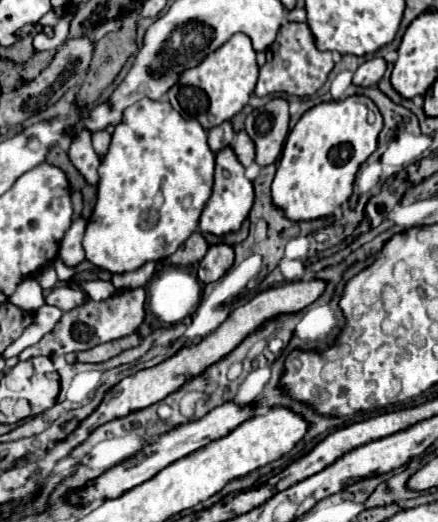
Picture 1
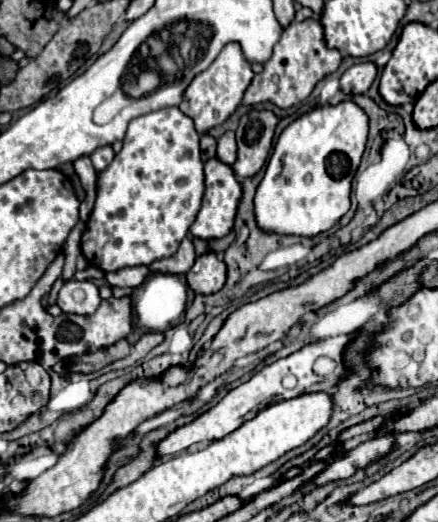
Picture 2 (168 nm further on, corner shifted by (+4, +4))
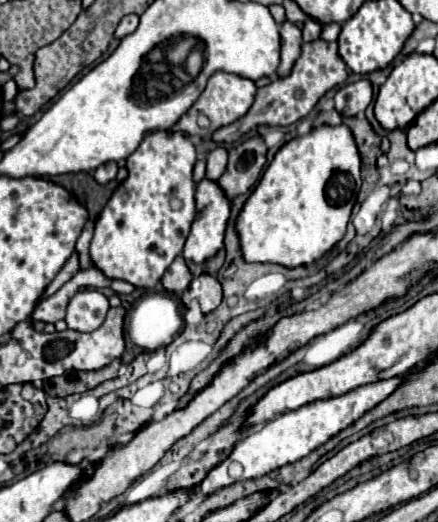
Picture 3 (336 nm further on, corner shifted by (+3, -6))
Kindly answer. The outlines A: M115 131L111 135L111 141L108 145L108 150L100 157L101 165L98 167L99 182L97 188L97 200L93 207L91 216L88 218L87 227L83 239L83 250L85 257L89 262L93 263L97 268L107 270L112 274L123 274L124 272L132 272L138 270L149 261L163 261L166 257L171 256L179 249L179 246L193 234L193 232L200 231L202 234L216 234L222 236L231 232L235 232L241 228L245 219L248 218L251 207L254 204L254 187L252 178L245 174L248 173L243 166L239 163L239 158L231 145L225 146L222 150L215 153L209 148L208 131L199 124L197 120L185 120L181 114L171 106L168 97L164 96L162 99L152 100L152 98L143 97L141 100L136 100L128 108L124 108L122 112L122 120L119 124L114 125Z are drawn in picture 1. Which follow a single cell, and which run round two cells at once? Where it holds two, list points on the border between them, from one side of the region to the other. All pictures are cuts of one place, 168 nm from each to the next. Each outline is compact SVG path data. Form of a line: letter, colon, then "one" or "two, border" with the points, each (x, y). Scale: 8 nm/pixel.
A: two, border (216, 153), (213, 185), (199, 216), (198, 230)

